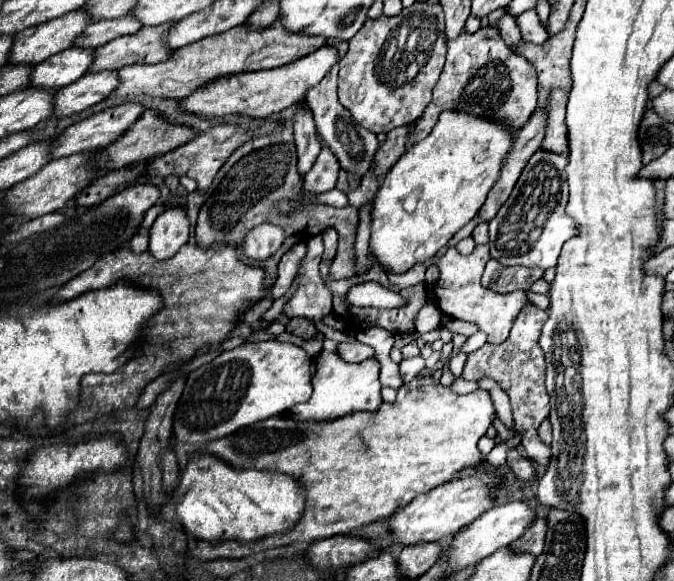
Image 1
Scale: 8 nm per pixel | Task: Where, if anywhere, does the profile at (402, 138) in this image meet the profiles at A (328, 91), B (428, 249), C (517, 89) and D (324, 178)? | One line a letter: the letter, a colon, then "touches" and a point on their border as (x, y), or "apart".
A: touches (376, 152)
B: touches (396, 162)
C: touches (410, 134)
D: apart

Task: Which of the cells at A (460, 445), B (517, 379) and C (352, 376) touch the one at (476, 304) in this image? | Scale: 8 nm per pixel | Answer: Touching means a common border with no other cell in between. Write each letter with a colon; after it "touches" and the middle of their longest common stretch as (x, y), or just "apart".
A: apart
B: touches (510, 328)
C: apart

